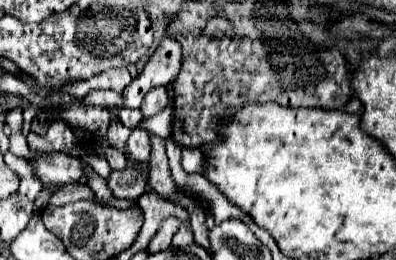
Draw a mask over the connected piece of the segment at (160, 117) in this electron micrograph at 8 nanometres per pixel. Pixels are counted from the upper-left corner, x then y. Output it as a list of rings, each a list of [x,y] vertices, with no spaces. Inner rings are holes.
[[[168,105],[162,113],[158,113],[154,117],[146,117],[140,127],[166,139],[166,137],[170,137],[170,123],[172,123],[172,105]]]

